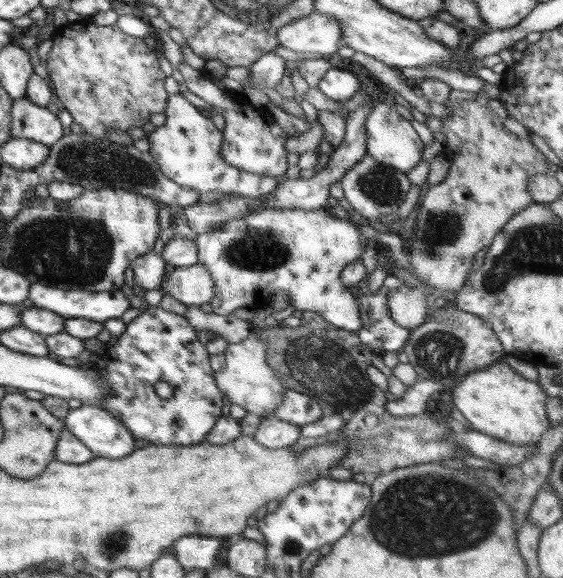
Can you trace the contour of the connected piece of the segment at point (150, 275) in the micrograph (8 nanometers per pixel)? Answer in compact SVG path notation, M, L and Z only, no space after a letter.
M150 251L131 262L136 285L148 289L159 289L166 274L166 262L158 253Z

